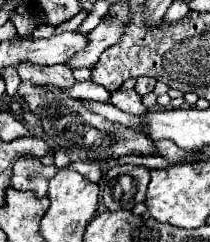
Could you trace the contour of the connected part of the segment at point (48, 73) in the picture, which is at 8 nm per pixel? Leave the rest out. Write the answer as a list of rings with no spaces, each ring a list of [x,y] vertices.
[[[20,64],[18,76],[20,80],[28,80],[32,84],[50,84],[56,88],[70,88],[74,84],[74,76],[68,64],[56,64],[48,68],[36,68],[36,64]]]

